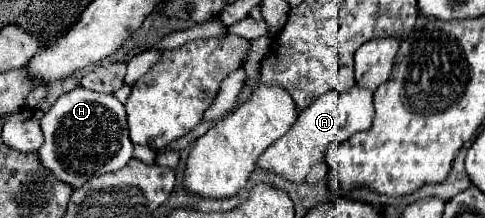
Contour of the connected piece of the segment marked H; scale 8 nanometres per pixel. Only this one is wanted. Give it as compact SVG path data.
M74 87L70 93L64 93L62 97L56 99L56 103L44 113L40 123L44 131L44 145L38 151L40 161L58 179L70 183L72 187L80 187L92 177L98 177L102 173L118 171L132 159L132 141L128 137L126 111L124 105L110 93L94 93L94 91L86 91L84 87Z

